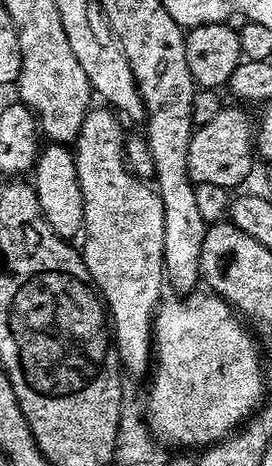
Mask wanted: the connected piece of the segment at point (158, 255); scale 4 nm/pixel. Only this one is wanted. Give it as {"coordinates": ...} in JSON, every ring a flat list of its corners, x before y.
{"coordinates":[[107,106,93,107,82,122,82,130,74,141,74,155,78,182,82,186,84,203,84,231,82,255,84,264,90,270,90,278,98,286,110,317,114,333,116,353,120,356,120,366,125,373,140,376,149,371,154,360,152,325,154,313,161,303,160,291,165,291,164,251,162,242,166,238,166,218,163,217,160,193,143,179,132,175,122,163,122,137,120,138,121,117]]}

